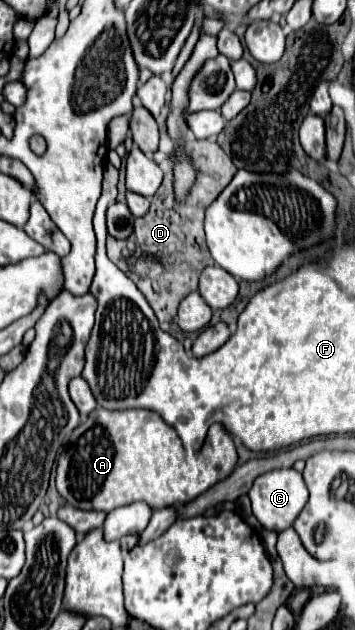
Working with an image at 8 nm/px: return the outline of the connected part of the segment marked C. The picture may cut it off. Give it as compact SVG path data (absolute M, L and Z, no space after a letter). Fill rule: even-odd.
M294 468L288 470L272 470L270 474L262 474L256 478L254 486L248 492L252 500L252 512L258 518L258 522L272 532L282 532L294 524L294 520L300 516L308 502L308 488L302 480L302 474Z

